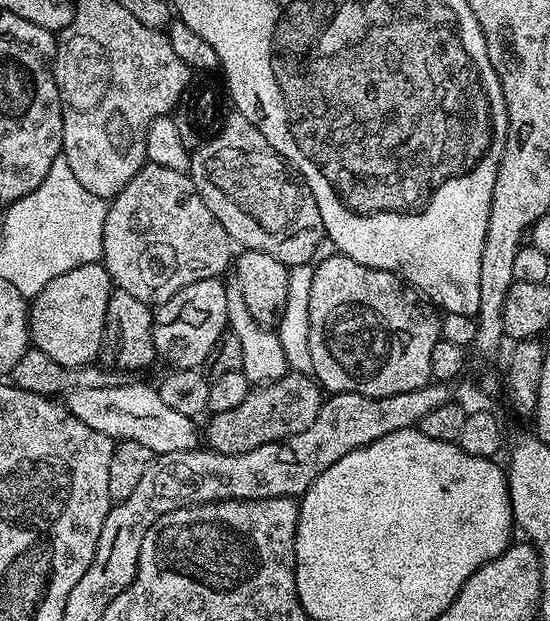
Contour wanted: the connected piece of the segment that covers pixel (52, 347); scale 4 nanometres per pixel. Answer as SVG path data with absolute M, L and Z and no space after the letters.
M103 263L83 264L66 274L58 274L54 282L46 282L31 301L28 310L28 334L31 343L42 354L62 362L62 366L82 368L100 355L106 330L106 310L114 285Z

